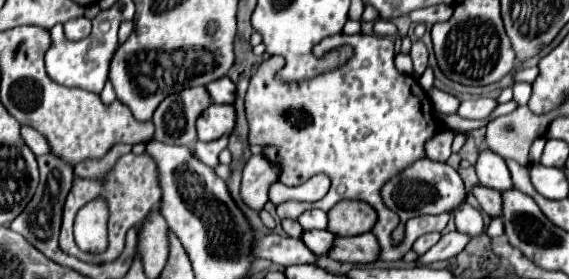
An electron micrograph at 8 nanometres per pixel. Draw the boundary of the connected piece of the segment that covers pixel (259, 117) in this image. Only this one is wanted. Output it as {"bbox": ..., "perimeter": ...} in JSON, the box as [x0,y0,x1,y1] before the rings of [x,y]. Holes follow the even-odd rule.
{"bbox":[246,33,450,261],"perimeter":[[[338,33],[336,37],[328,37],[320,45],[314,46],[313,54],[324,57],[342,45],[350,45],[354,49],[350,61],[338,69],[318,75],[316,79],[292,83],[276,81],[276,73],[284,67],[282,57],[268,57],[258,65],[246,93],[246,119],[250,127],[248,143],[262,147],[264,157],[280,167],[278,177],[288,187],[302,185],[316,173],[324,173],[332,181],[326,197],[316,203],[284,201],[276,205],[280,219],[296,219],[308,209],[328,211],[342,199],[364,201],[372,205],[378,215],[376,225],[370,231],[376,235],[380,245],[378,259],[398,261],[412,249],[412,243],[420,235],[442,231],[450,219],[450,213],[408,219],[404,243],[392,247],[390,235],[400,219],[390,209],[384,209],[384,203],[380,201],[380,183],[394,173],[400,173],[400,169],[408,167],[408,163],[424,157],[424,143],[442,127],[436,121],[430,99],[420,83],[412,75],[408,77],[394,67],[394,41],[390,37]],[[286,113],[290,113],[292,121],[300,125],[300,129],[292,125]]]}

